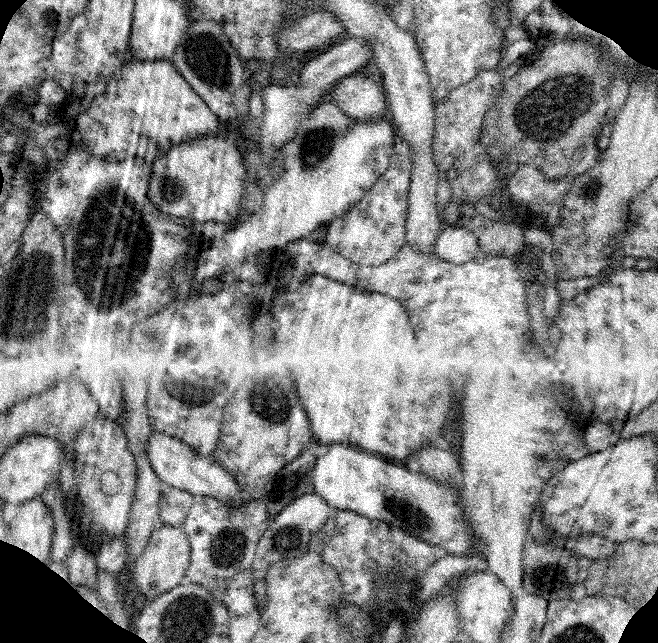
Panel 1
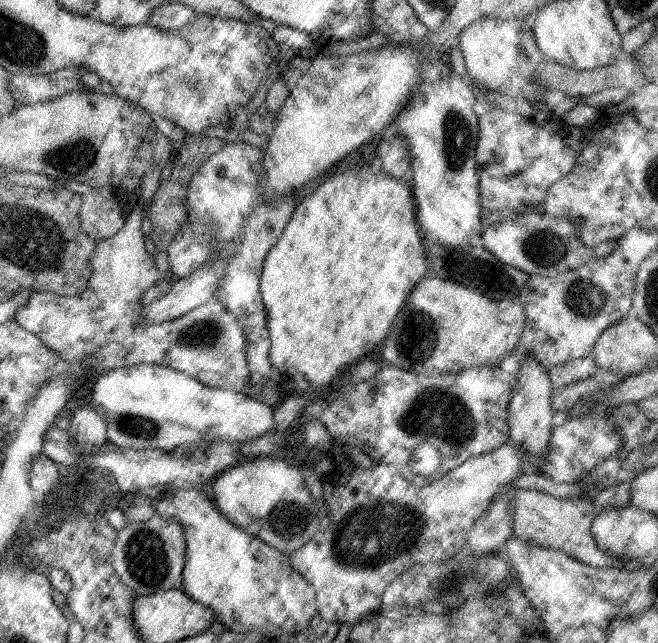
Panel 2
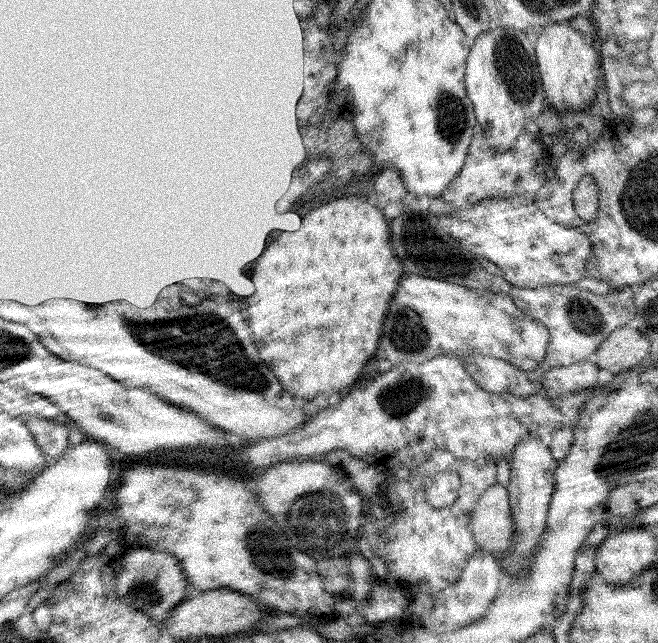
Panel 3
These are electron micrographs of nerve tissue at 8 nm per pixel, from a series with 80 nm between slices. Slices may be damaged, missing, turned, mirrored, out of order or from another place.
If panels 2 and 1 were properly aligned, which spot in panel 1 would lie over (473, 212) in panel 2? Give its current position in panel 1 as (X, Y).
(347, 497)

